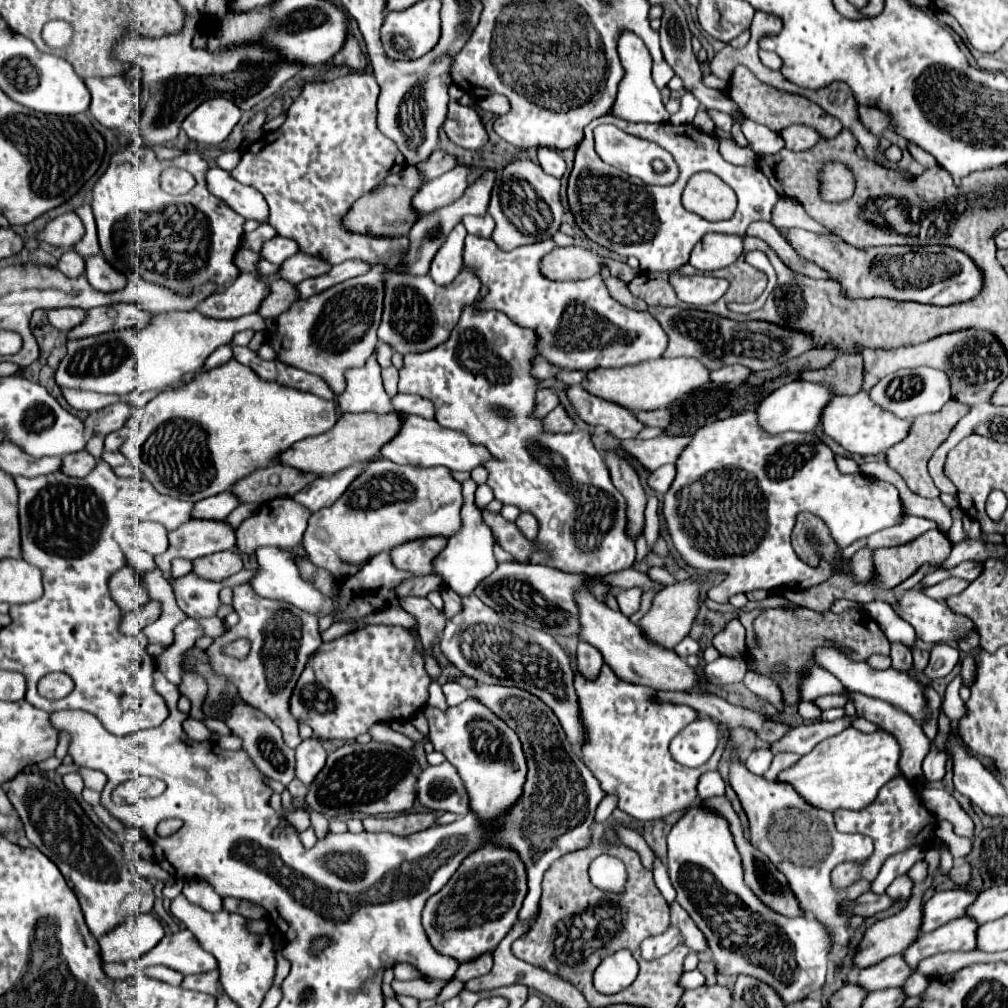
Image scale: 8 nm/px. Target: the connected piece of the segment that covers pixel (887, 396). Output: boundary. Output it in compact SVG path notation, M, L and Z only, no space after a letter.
M914 367L914 369L900 369L892 375L886 375L880 383L870 389L870 397L882 405L882 409L892 411L902 419L914 419L926 413L934 413L942 409L952 399L952 383L946 371L934 367Z

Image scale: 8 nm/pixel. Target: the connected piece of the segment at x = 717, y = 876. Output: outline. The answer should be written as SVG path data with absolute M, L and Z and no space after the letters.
M692 805L686 809L686 813L672 825L668 835L668 875L678 893L676 901L688 911L688 915L706 935L720 973L758 977L760 981L766 981L768 985L778 989L778 995L786 1003L798 1003L812 993L824 989L830 949L830 939L826 937L826 931L812 917L778 917L778 913L766 909L758 901L758 897L754 897L754 893L746 889L740 853L734 845L730 825L722 815L718 817L718 813L712 813L706 807L702 809L700 805Z

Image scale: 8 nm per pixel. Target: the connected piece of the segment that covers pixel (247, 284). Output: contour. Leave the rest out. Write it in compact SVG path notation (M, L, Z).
M240 273L238 279L222 293L212 293L196 305L206 317L236 319L248 313L256 313L262 301L268 297L270 287L262 281L260 273Z

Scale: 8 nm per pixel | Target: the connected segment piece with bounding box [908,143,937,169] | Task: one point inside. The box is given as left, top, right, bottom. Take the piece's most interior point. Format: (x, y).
(922, 157)

